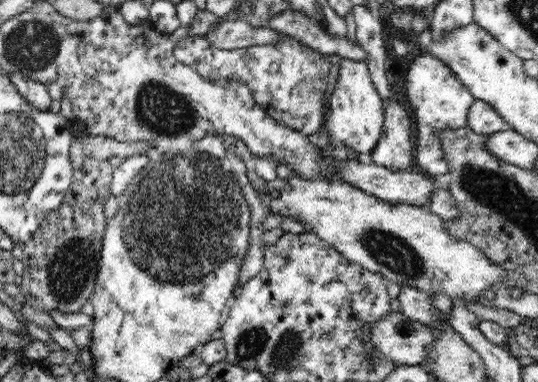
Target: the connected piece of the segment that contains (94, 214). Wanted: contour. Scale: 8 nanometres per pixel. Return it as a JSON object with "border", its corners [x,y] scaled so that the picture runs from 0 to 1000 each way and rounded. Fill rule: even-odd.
{"border":[[[165,411],[169,424],[162,424],[154,440],[138,445],[138,476],[126,508],[121,513],[113,539],[84,565],[76,592],[61,613],[61,623],[43,647],[41,686],[45,704],[41,715],[39,780],[45,796],[52,796],[69,814],[91,814],[99,809],[117,817],[149,817],[152,801],[165,791],[164,780],[171,772],[180,715],[188,686],[190,623],[197,599],[199,563],[195,545],[169,545],[169,513],[177,518],[199,518],[204,524],[204,482],[208,450],[201,416],[177,416]]]}

